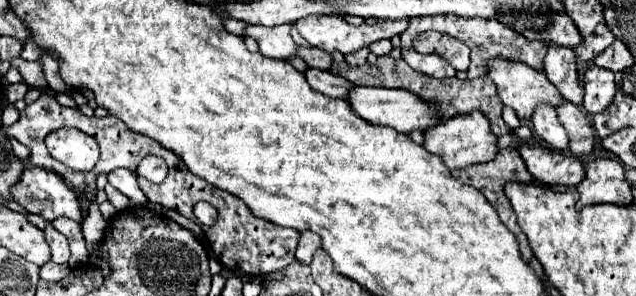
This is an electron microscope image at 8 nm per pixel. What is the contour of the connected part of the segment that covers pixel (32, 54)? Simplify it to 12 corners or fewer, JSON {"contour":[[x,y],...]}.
{"contour":[[31,38],[26,40],[21,57],[37,61],[45,51]]}

